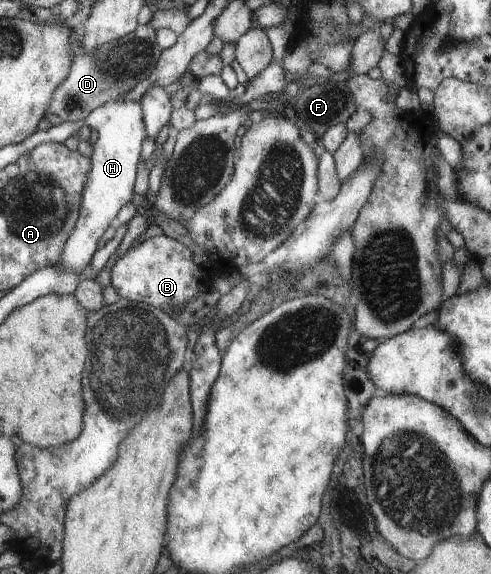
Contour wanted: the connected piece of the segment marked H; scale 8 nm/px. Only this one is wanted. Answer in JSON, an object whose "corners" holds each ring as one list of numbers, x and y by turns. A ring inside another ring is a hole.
{"corners":[[108,101,91,110,83,120,96,130,97,140,92,144,89,156,91,169,80,201,79,218,63,249,63,256,57,262,70,272,80,272,88,266,92,254,101,245,104,230,115,222,118,210,131,200,134,174,139,168,140,146,147,136,140,102]]}

